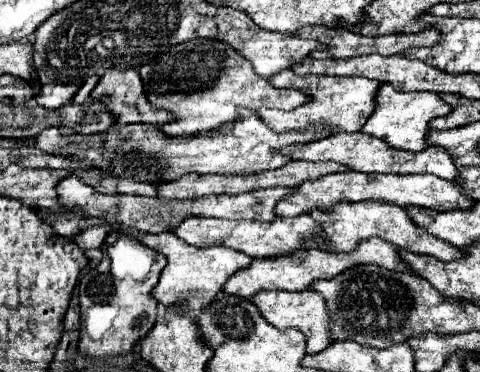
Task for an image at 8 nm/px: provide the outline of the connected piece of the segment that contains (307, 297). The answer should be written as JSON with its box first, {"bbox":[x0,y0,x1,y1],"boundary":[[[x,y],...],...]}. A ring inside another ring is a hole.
{"bbox":[250,290,334,354],"boundary":[[[304,290],[304,292],[258,292],[256,296],[250,298],[258,310],[262,312],[262,316],[276,326],[278,330],[286,330],[286,328],[300,328],[306,336],[306,352],[308,354],[316,354],[324,348],[328,348],[334,338],[330,334],[330,312],[328,306],[324,304],[322,296],[314,290]]]}

